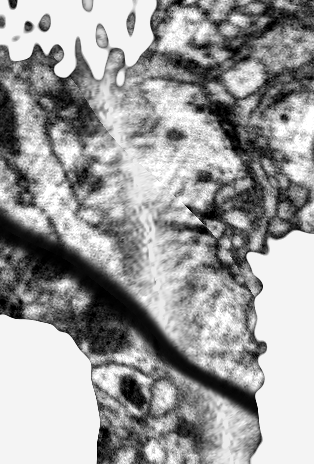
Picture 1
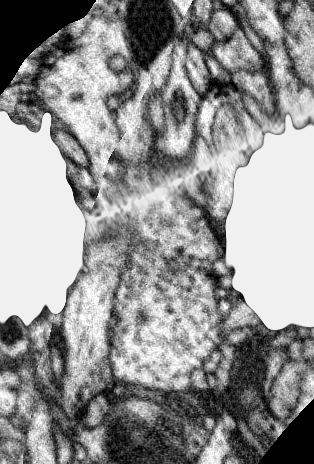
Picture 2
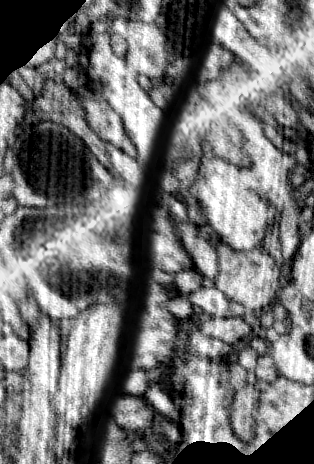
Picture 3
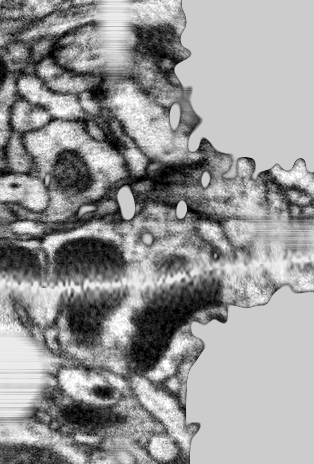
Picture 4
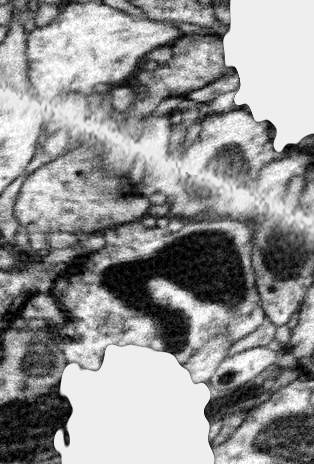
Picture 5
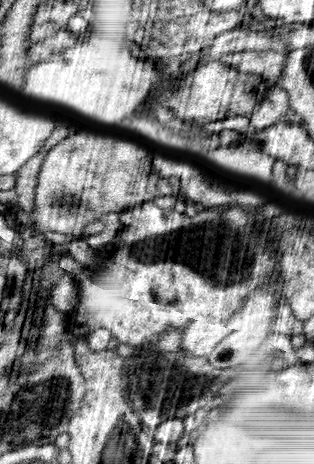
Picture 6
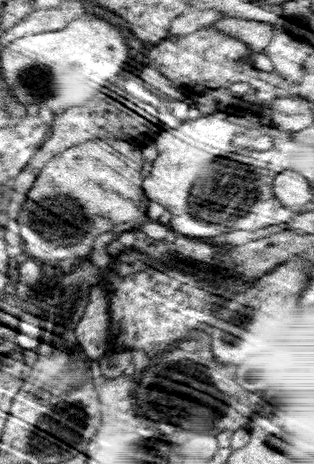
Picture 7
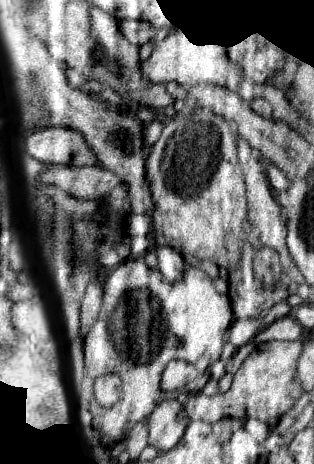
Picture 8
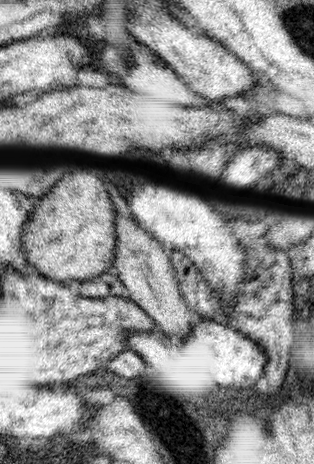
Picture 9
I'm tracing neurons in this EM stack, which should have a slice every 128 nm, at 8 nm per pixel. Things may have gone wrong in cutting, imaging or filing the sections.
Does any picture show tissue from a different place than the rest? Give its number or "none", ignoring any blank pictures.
9

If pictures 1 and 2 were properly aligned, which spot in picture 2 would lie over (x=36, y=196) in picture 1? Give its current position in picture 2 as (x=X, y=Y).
(x=125, y=116)

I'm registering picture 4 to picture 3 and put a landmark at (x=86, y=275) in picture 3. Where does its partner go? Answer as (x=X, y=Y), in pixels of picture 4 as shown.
(x=140, y=341)

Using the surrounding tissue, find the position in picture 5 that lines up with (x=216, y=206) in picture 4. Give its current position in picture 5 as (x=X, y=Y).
(x=67, y=219)

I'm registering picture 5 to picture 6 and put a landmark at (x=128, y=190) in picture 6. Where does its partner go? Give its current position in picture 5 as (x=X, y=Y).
(x=110, y=214)

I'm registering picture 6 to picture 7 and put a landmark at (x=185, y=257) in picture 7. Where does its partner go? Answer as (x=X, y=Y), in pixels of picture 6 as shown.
(x=197, y=237)

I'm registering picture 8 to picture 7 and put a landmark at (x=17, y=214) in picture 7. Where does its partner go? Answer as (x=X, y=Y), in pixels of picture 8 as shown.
(x=217, y=120)

